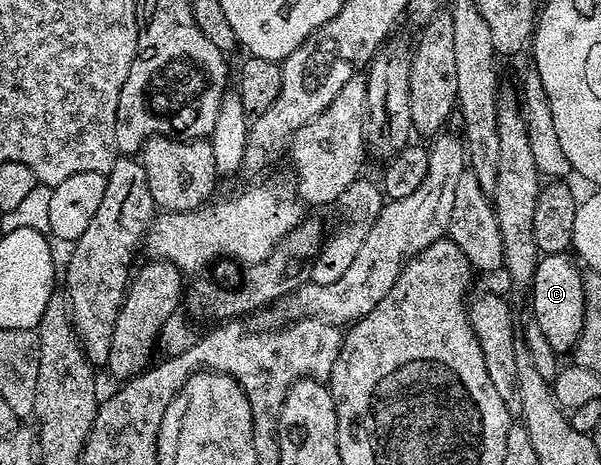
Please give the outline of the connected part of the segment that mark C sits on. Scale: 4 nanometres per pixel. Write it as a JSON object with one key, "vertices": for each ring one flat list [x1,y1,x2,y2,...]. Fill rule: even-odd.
{"vertices":[[559,252,549,256,541,255,536,264,536,273,530,285,531,315,536,320,539,329,542,330,543,337,550,342,550,346,557,354,571,353,582,334,584,325,583,277,581,265,568,252]]}

